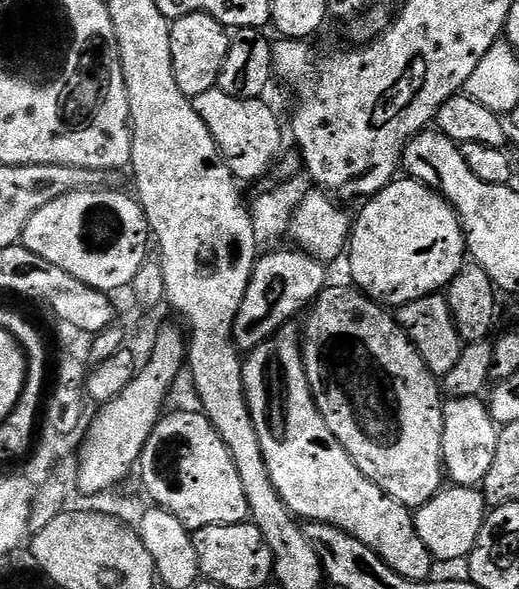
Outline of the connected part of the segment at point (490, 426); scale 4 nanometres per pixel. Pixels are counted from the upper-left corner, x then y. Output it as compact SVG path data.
M453 397L444 402L442 455L444 470L455 485L475 487L489 473L499 442L499 427L491 417L490 408L480 398Z

